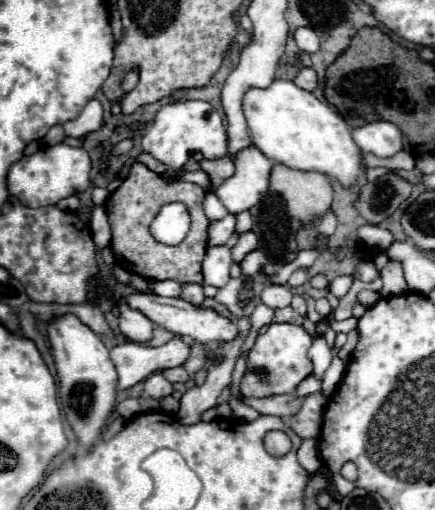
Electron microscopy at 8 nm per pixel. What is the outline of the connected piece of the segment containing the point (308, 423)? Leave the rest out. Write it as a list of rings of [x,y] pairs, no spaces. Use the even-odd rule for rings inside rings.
[[[322,391],[304,397],[302,409],[292,417],[292,429],[300,439],[314,439],[320,435],[326,403],[328,397]]]

